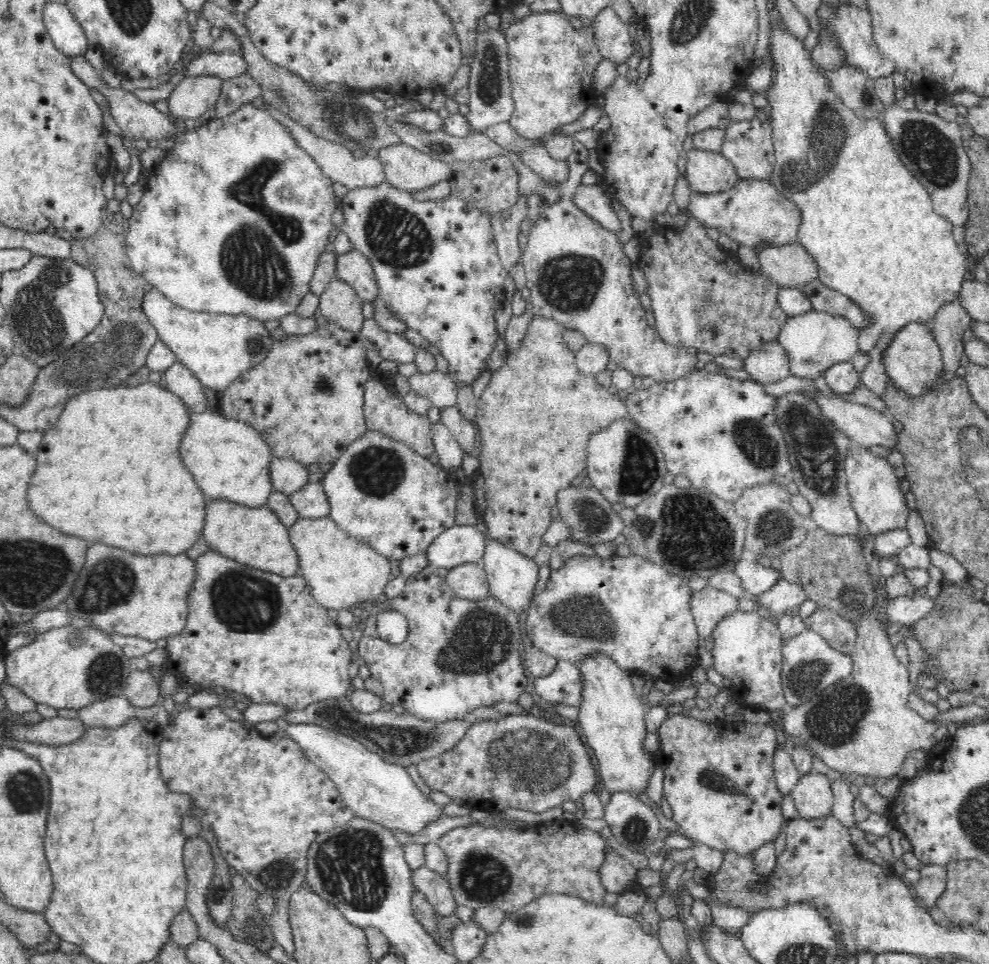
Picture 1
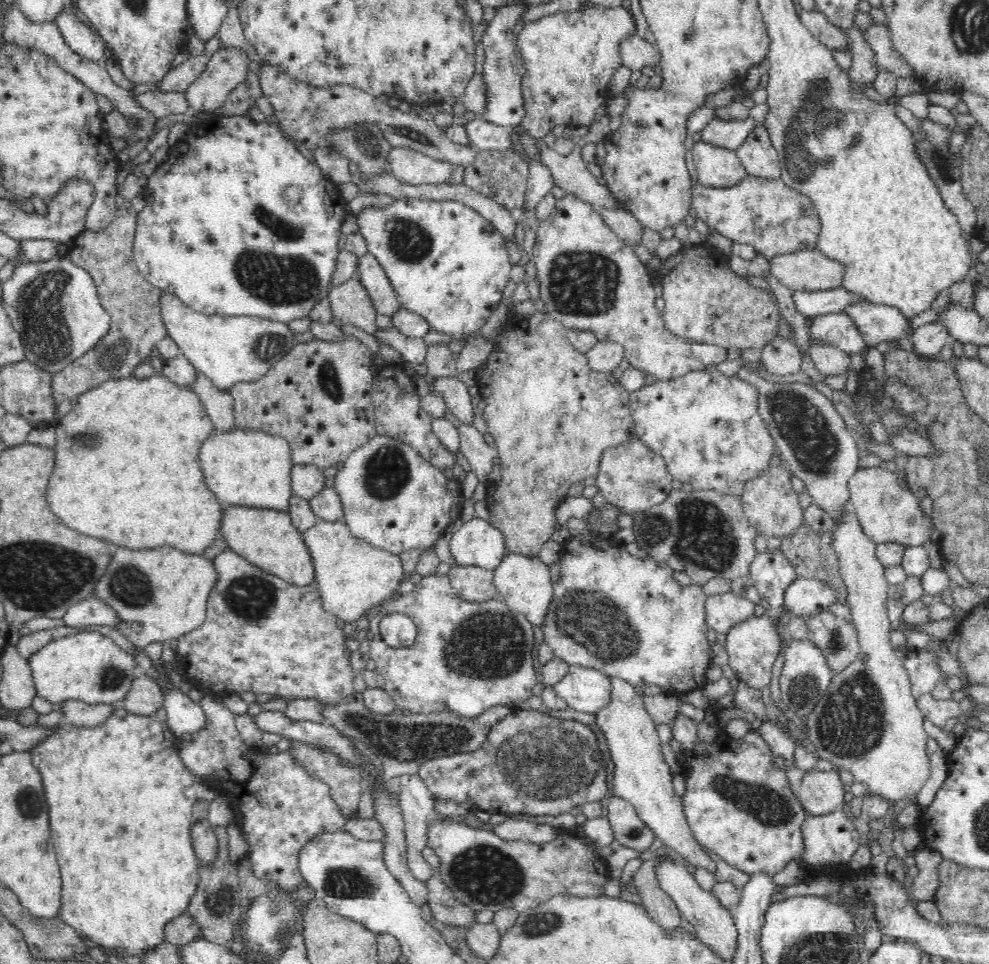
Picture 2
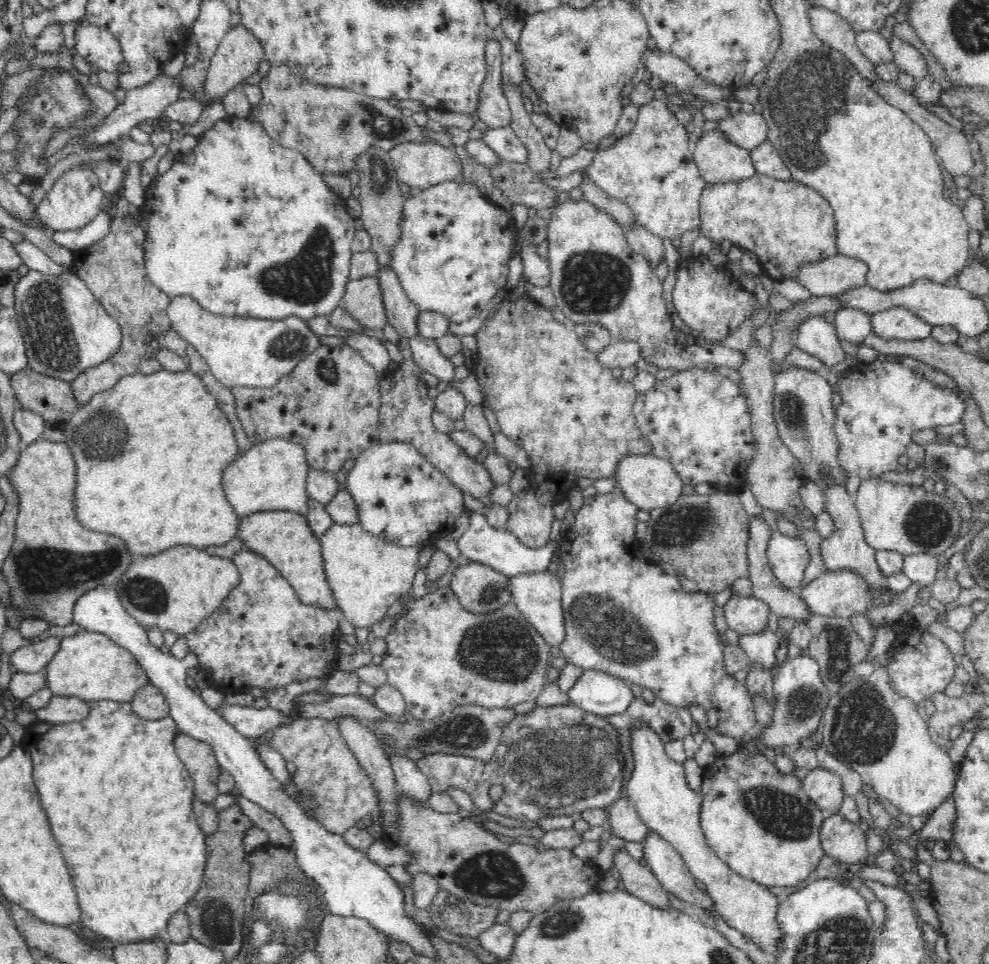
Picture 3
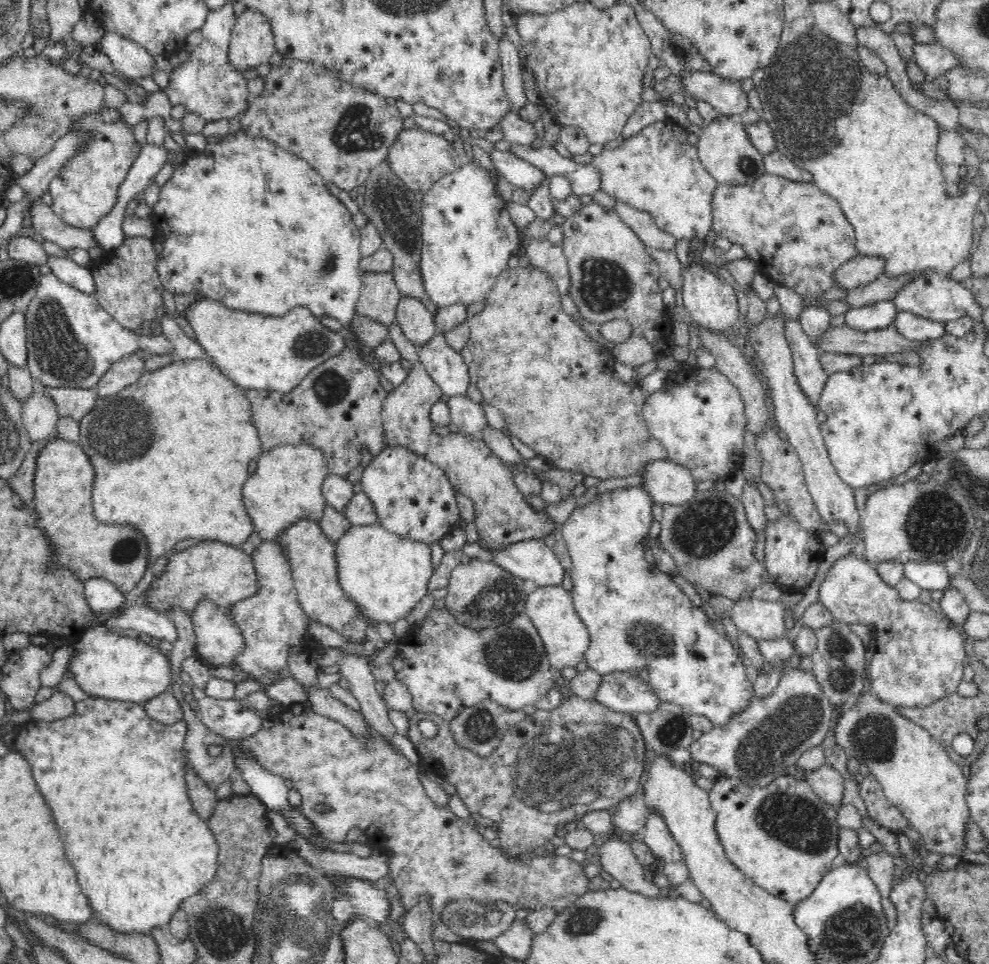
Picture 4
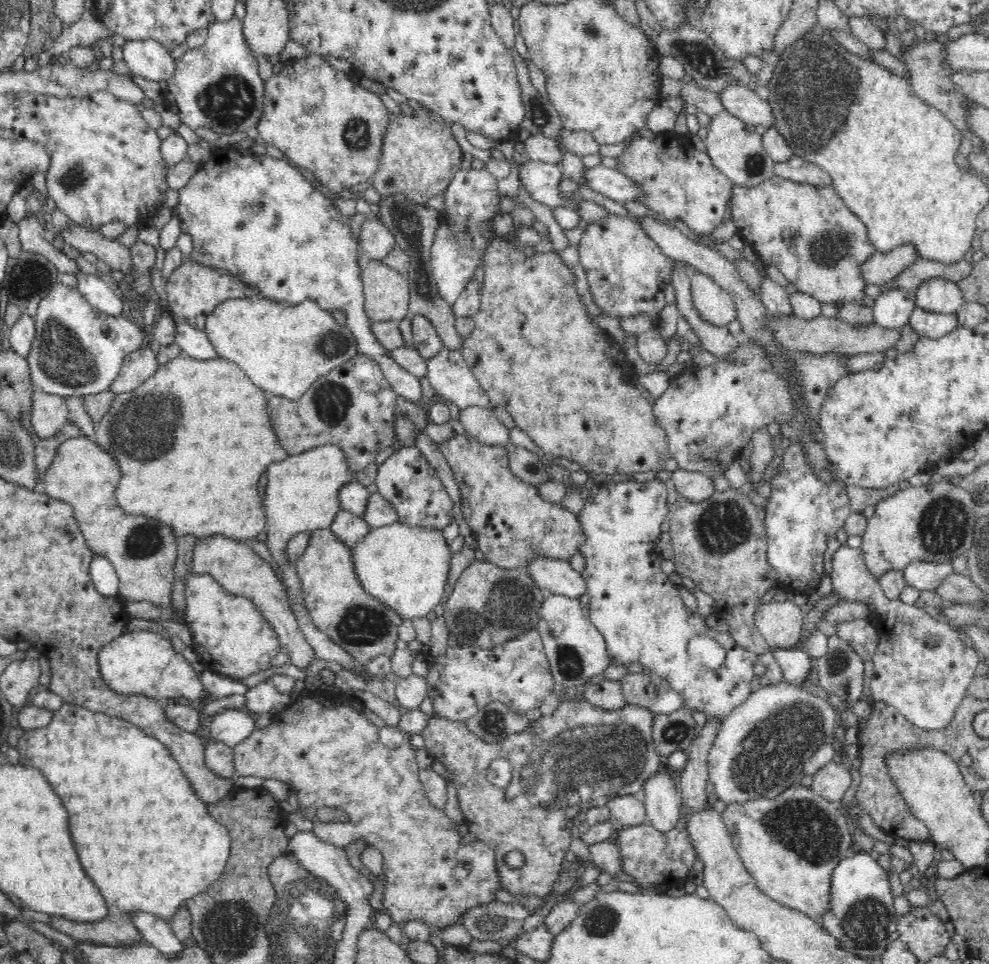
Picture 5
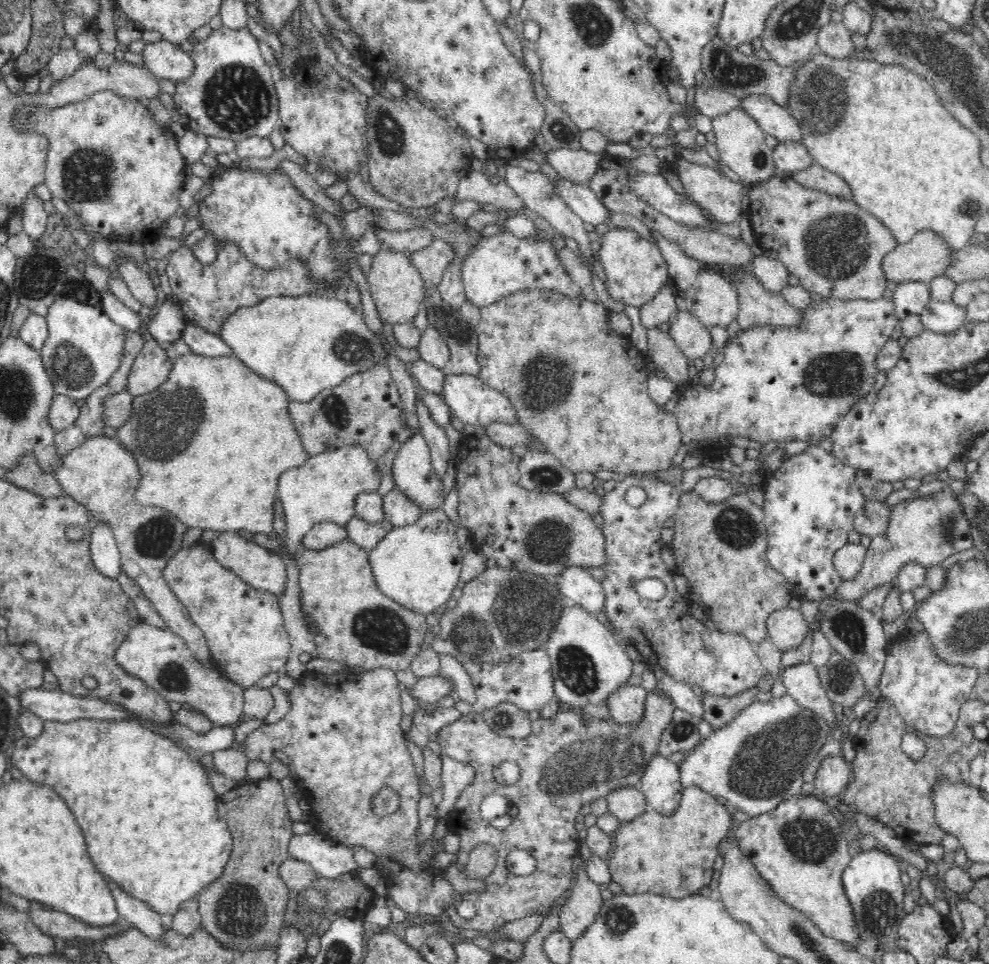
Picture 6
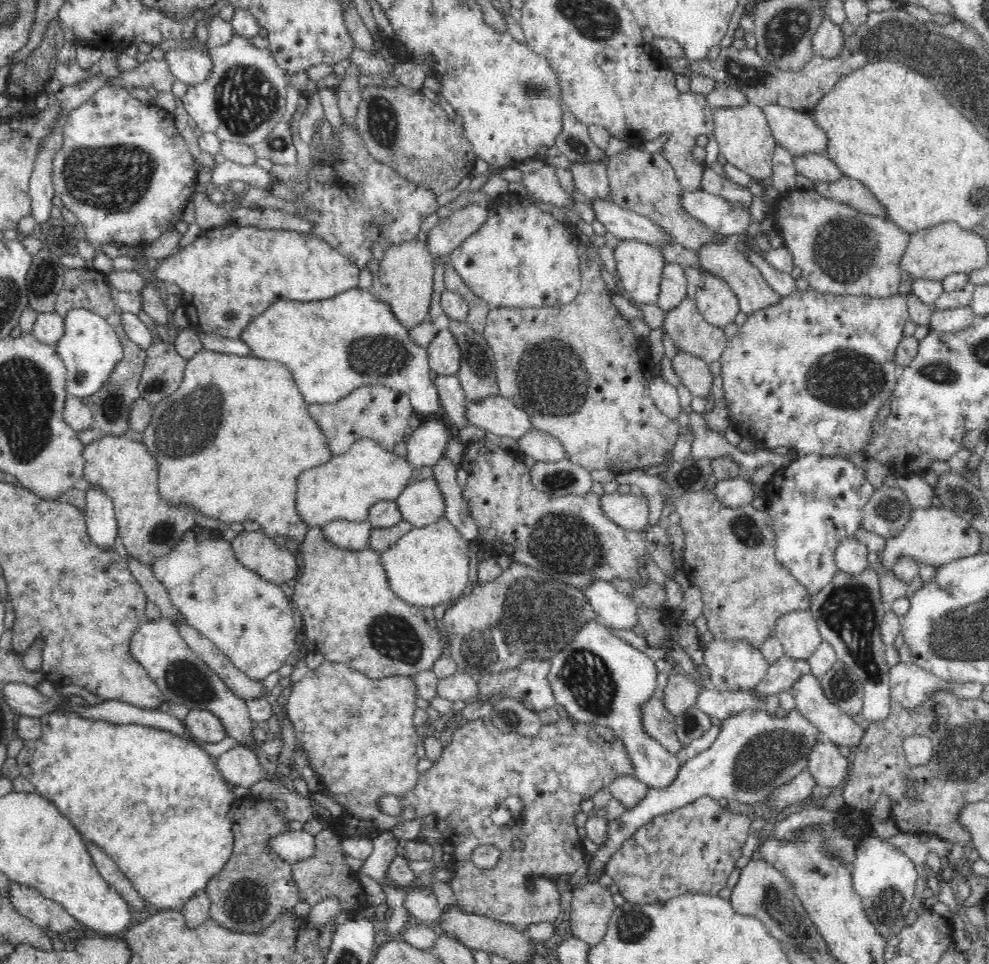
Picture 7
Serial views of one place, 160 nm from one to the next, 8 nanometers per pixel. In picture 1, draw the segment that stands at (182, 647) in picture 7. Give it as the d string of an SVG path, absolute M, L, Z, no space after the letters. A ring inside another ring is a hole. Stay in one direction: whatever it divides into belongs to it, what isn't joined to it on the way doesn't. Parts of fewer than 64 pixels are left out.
M75 623L58 628L50 628L34 638L32 644L16 648L12 652L4 652L5 678L4 681L16 687L32 699L36 704L47 704L52 708L71 708L80 710L88 707L90 703L106 700L112 696L122 695L126 688L126 680L130 676L133 665L130 658L108 634L94 626L88 627Z

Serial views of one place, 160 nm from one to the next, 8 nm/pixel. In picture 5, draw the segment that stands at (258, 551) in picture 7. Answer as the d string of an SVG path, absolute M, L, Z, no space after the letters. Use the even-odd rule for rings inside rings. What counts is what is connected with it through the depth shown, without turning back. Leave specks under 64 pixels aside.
M224 535L202 537L194 546L189 574L191 576L210 575L227 594L238 596L254 604L255 608L258 608L263 617L273 626L280 644L290 656L291 664L297 668L306 668L316 658L314 649L308 644L290 609L284 585L276 577L272 566L245 541L231 539Z

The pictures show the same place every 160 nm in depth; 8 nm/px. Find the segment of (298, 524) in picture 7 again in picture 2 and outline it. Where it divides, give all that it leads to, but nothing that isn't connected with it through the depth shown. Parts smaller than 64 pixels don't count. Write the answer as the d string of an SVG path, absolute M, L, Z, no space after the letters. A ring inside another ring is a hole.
M154 374L144 380L138 380L138 378L131 376L103 383L76 398L76 404L70 409L69 414L62 417L60 422L57 423L54 432L54 448L51 449L50 477L47 478L46 489L43 492L47 508L49 508L51 514L54 514L55 518L58 518L59 522L64 523L68 528L74 528L75 531L78 530L80 534L86 534L86 536L110 540L110 542L118 544L118 547L142 551L168 545L188 554L202 555L204 549L208 548L219 537L219 518L223 510L216 495L212 492L208 494L206 483L202 484L202 472L198 472L198 444L202 444L207 434L214 429L216 429L215 426L204 410L200 398L193 392L193 388L177 386L162 374Z

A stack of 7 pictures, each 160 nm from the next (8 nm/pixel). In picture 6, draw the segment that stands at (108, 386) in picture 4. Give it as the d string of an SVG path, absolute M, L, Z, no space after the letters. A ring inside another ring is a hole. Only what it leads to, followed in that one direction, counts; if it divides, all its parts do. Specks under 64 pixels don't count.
M154 339L146 341L128 372L126 391L136 398L158 388L166 382L172 364L164 345Z

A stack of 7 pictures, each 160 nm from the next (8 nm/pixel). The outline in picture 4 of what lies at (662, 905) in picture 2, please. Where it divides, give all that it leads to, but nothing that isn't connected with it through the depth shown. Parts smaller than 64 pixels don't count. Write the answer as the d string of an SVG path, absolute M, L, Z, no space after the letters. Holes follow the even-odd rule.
M615 838L605 840L597 854L600 855L599 863L602 865L605 876L617 880L621 888L647 897L658 897L663 894L663 890L646 880L644 868L638 863L628 842L621 842Z

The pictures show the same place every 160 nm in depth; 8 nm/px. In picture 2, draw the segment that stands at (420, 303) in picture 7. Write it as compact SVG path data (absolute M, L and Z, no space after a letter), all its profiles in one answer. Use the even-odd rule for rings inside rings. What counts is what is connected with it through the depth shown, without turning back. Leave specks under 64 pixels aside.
M357 277L332 286L326 299L337 324L352 325L370 334L375 332L377 310Z

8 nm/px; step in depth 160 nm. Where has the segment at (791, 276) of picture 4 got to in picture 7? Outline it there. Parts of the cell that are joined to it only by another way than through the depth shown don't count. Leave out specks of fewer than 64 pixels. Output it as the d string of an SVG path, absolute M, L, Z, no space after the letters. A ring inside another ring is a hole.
M786 188L786 192L778 192L774 200L768 203L765 213L766 224L770 224L771 232L778 232L782 236L782 248L791 252L795 266L801 268L801 276L808 280L808 284L816 291L832 295L868 295L874 298L898 295L902 270L899 270L899 258L910 235L906 231L898 230L898 244L896 244L896 228L886 222L883 215L875 215L870 209L852 207L850 204L834 201L818 194L815 190L806 188Z

